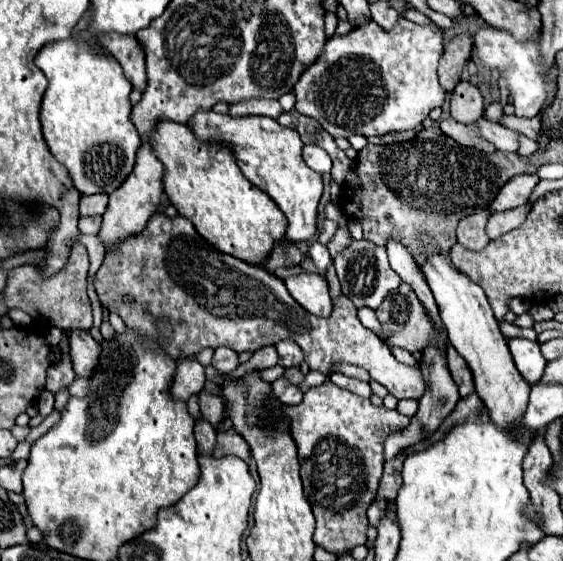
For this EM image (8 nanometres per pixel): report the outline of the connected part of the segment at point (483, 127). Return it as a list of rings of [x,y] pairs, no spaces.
[[[477,120],[477,128],[479,134],[493,144],[497,150],[505,150],[505,152],[515,152],[517,150],[517,132],[511,128],[505,128],[501,124],[493,124],[487,120]]]

